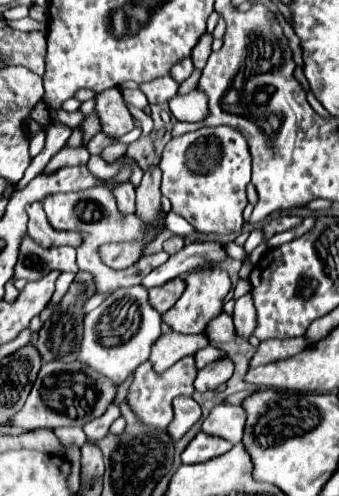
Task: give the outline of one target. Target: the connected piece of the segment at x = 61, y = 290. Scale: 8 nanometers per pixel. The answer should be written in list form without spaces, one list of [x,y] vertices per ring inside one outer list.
[[[62,273],[62,275],[56,279],[56,291],[54,291],[54,299],[49,302],[49,306],[60,302],[60,299],[64,297],[64,293],[68,291],[68,287],[70,287],[72,279],[74,279],[74,273]]]

